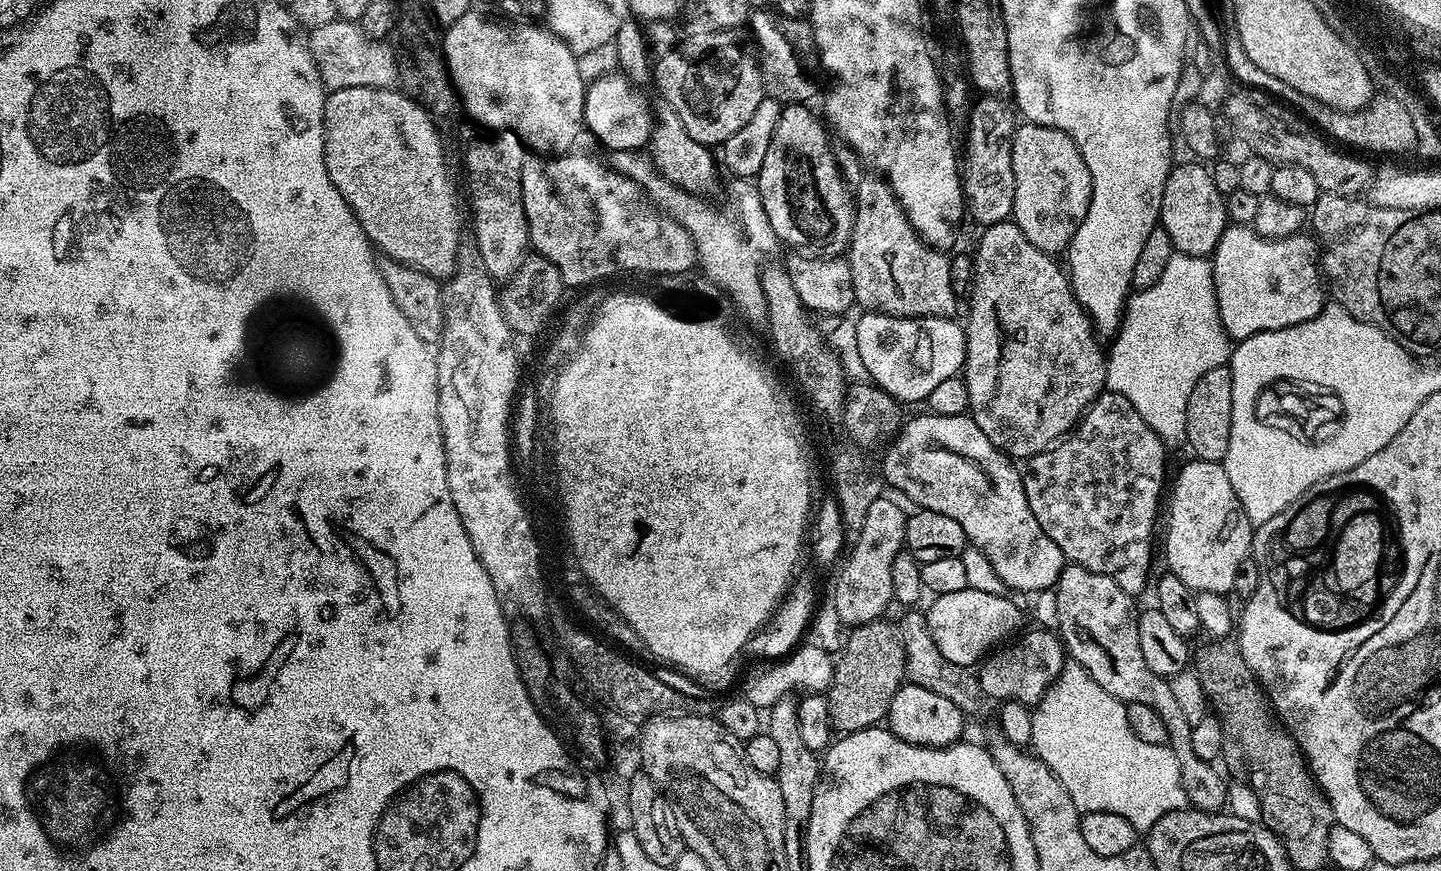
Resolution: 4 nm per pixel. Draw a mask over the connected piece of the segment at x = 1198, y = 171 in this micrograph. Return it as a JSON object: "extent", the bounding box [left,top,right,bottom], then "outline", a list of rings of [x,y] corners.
{"extent":[1159,163,1230,257],"outline":[[[1177,163],[1166,178],[1166,190],[1162,194],[1159,227],[1170,234],[1170,242],[1177,252],[1191,256],[1211,257],[1215,253],[1222,234],[1230,226],[1225,197],[1214,186],[1211,171],[1203,163]]]}

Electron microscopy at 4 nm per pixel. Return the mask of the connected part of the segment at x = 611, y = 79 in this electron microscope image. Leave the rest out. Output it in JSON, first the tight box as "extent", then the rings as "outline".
{"extent":[584,71,654,150],"outline":[[[609,71],[587,85],[584,93],[584,126],[593,132],[608,150],[643,149],[651,141],[654,108],[641,89],[623,71]]]}

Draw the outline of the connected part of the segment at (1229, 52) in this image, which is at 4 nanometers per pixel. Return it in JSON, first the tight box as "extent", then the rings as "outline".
{"extent":[1218,12,1412,154],"outline":[[[1223,12],[1218,19],[1224,38],[1224,58],[1228,63],[1228,71],[1232,73],[1236,82],[1240,84],[1242,82],[1248,88],[1257,88],[1260,92],[1269,92],[1270,95],[1293,104],[1302,115],[1309,116],[1322,131],[1329,132],[1329,134],[1324,134],[1331,137],[1333,141],[1341,140],[1341,142],[1336,141],[1341,145],[1353,144],[1354,147],[1365,148],[1368,152],[1396,154],[1400,148],[1406,148],[1412,142],[1412,124],[1409,124],[1409,118],[1400,104],[1393,103],[1393,100],[1388,100],[1380,94],[1373,98],[1365,108],[1359,108],[1356,112],[1337,112],[1335,108],[1294,90],[1294,86],[1286,86],[1286,82],[1274,78],[1274,74],[1266,74],[1266,70],[1258,70],[1258,66],[1254,66],[1254,62],[1246,58],[1246,50],[1240,52],[1241,48],[1236,48],[1238,30],[1234,16],[1228,16],[1228,12]]]}

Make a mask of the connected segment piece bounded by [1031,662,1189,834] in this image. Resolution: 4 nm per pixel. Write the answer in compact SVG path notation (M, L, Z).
M1075 662L1065 663L1060 677L1035 705L1032 712L1034 734L1031 747L1046 766L1066 786L1066 794L1074 798L1081 813L1109 812L1126 818L1137 833L1146 834L1166 814L1189 807L1186 790L1182 788L1180 760L1171 748L1163 744L1142 742L1130 730L1128 704L1102 689L1090 674Z

